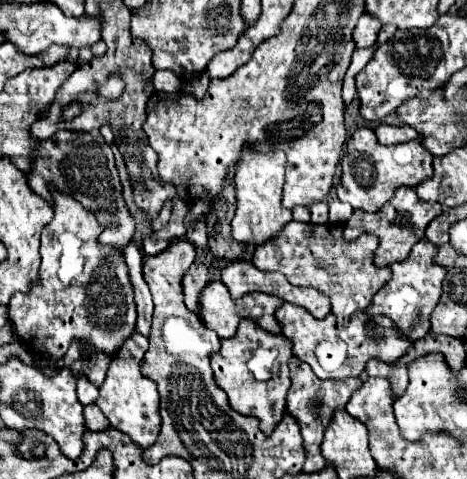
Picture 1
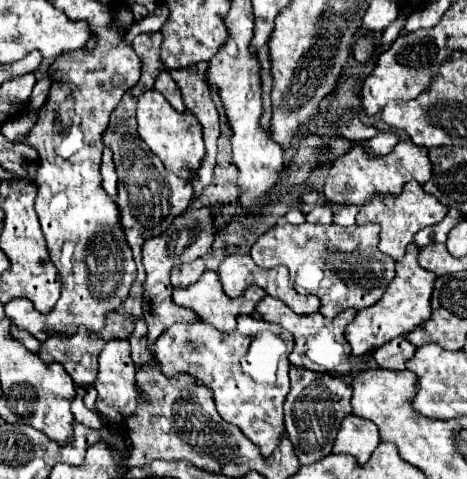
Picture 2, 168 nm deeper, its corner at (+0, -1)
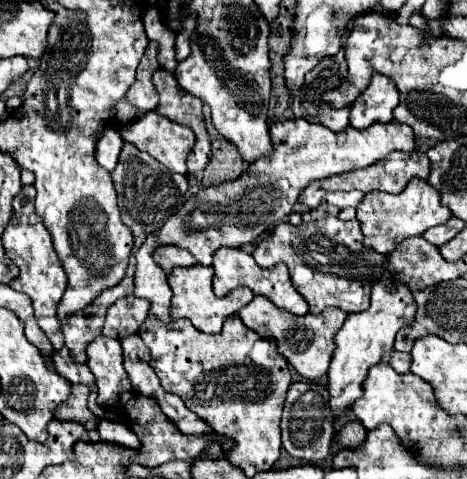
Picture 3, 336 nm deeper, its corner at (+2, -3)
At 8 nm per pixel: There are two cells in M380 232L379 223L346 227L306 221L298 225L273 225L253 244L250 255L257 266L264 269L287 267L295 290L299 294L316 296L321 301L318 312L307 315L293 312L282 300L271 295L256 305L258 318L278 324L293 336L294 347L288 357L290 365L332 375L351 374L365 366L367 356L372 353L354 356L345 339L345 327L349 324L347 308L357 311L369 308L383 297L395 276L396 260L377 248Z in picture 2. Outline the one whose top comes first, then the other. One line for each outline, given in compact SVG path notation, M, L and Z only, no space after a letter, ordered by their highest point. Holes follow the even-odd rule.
M379 223L340 226L284 224L273 225L251 247L255 264L264 269L287 267L290 279L299 294L311 294L321 301L319 312L331 319L347 308L363 310L375 304L385 293L396 273L396 260L377 248Z
M267 295L257 303L256 314L265 322L276 323L291 333L294 347L288 358L292 366L300 366L300 368L307 368L307 370L332 375L345 375L361 370L367 362L367 356L370 357L372 354L354 356L351 353L351 345L345 339L345 327L349 324L349 310L345 310L331 319L323 316L319 311L314 314L301 315L293 312L282 300Z

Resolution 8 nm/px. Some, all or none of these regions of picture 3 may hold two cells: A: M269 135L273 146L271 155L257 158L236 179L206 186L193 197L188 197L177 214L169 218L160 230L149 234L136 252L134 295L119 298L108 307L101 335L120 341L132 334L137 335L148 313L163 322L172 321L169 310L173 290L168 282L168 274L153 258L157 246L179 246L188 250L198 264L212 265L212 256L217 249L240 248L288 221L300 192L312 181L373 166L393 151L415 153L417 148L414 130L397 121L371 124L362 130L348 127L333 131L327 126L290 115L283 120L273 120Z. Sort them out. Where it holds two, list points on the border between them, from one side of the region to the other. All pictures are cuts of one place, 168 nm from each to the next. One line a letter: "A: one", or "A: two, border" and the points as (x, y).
A: two, border (133, 295), (143, 297), (149, 303), (150, 312)

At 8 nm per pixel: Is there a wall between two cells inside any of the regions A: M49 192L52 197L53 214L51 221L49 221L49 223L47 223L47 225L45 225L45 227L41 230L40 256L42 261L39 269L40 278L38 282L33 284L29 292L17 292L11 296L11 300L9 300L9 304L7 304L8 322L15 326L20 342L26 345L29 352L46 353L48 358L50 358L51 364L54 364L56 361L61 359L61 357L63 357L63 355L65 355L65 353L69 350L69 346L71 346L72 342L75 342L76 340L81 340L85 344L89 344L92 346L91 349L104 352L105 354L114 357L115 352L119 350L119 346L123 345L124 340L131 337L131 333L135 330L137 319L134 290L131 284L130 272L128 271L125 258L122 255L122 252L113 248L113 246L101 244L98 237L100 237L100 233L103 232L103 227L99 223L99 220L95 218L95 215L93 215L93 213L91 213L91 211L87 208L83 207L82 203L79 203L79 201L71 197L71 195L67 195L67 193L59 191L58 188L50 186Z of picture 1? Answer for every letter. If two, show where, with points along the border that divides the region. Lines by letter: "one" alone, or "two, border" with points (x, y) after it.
A: one

